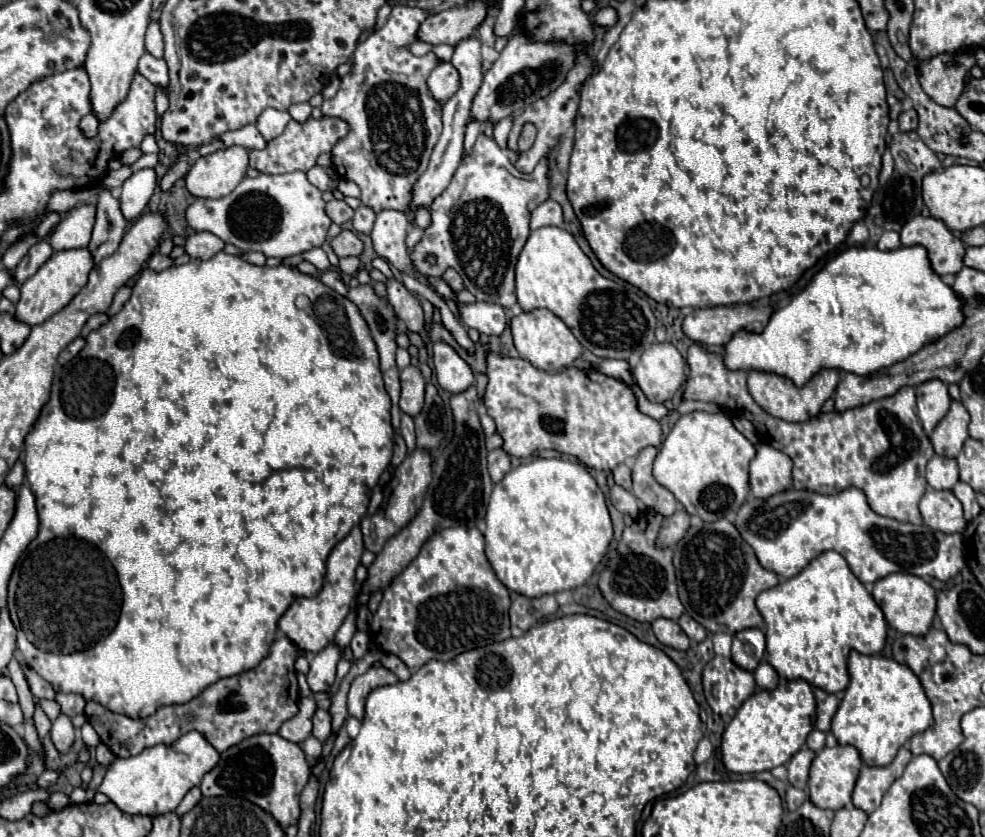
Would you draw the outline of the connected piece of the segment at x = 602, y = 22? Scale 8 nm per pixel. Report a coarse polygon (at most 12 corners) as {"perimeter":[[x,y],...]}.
{"perimeter":[[610,6],[598,8],[590,16],[592,26],[612,28],[618,12]]}

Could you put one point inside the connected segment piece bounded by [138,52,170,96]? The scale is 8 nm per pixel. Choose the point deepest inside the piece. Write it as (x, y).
(154, 69)

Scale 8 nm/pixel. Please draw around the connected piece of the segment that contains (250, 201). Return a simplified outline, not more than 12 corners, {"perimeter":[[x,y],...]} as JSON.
{"perimeter":[[304,172],[244,178],[196,198],[190,228],[288,258],[332,224]]}

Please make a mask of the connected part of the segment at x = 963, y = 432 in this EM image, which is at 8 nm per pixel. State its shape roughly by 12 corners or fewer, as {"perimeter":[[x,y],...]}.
{"perimeter":[[952,400],[930,434],[938,456],[958,456],[968,410]]}

